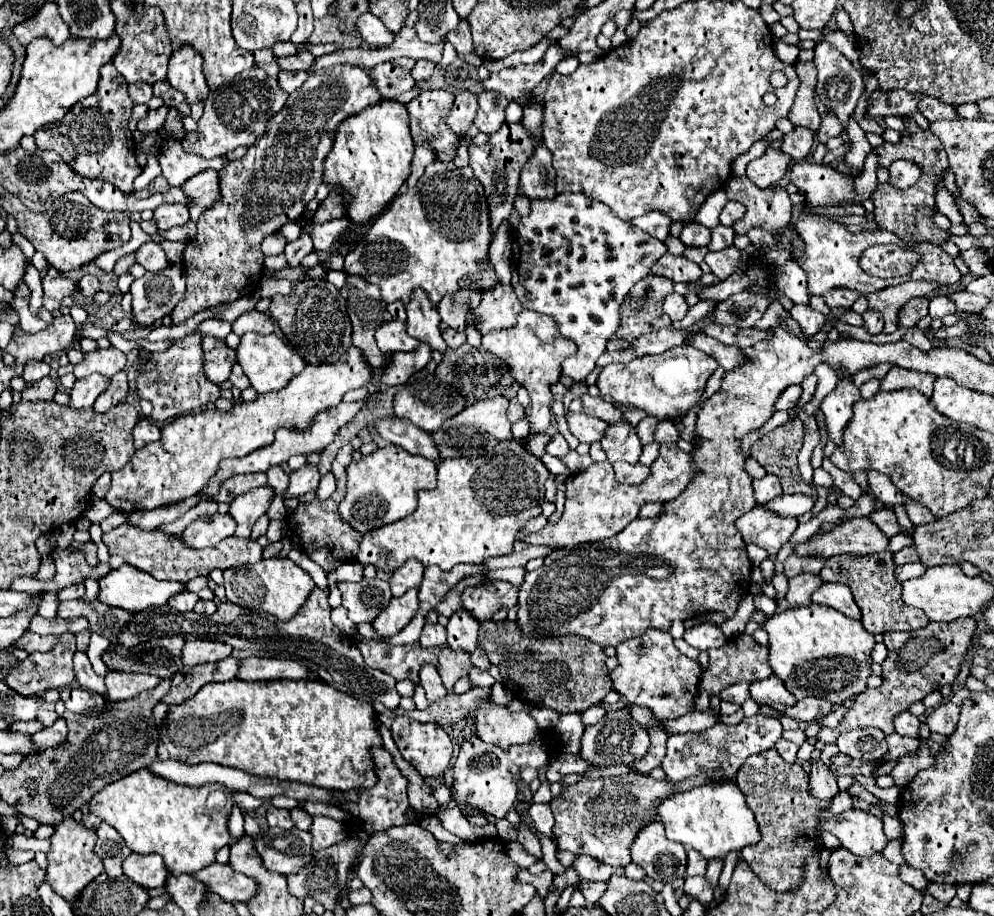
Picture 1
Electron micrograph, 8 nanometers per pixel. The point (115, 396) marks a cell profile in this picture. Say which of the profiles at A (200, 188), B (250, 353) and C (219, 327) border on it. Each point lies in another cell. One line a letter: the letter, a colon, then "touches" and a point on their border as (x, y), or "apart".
A: apart
B: apart
C: apart

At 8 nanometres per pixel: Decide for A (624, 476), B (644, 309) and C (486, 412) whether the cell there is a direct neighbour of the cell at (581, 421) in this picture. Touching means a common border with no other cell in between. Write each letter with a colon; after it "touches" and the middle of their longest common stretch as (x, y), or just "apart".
A: apart
B: apart
C: apart

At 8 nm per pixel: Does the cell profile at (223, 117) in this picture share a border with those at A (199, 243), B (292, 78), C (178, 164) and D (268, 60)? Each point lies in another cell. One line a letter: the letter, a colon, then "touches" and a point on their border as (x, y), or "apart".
A: touches (268, 122)
B: touches (281, 87)
C: touches (196, 152)
D: touches (265, 72)

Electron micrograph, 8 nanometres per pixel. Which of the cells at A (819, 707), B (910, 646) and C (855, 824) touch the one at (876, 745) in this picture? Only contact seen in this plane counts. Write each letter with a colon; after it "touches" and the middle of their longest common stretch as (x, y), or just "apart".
A: apart
B: touches (860, 728)
C: apart

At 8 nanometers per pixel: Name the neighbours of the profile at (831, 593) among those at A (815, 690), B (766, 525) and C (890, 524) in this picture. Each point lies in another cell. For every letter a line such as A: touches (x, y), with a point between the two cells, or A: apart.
A: touches (835, 610)
B: apart
C: apart

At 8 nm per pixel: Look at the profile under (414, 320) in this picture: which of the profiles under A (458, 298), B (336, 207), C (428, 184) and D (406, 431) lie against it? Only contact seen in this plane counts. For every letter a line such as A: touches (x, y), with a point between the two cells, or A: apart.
A: touches (438, 313)
B: apart
C: touches (424, 293)
D: apart

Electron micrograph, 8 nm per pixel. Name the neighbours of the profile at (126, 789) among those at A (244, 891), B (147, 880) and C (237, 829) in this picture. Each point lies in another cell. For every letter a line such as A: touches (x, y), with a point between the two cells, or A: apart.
A: touches (205, 867)
B: touches (157, 854)
C: touches (228, 824)

